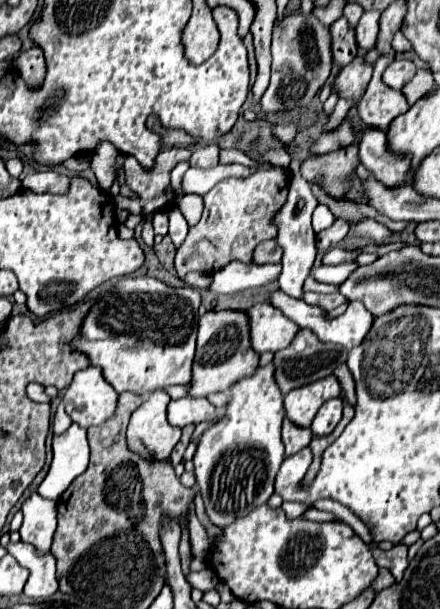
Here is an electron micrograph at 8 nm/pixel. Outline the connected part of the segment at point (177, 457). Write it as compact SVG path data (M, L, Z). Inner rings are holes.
M185 426L185 428L183 428L183 436L181 436L181 440L177 442L177 446L173 448L171 458L169 458L173 466L177 466L177 464L183 460L183 454L185 454L185 448L187 448L187 444L189 444L189 440L191 440L193 430L195 430L195 426Z

